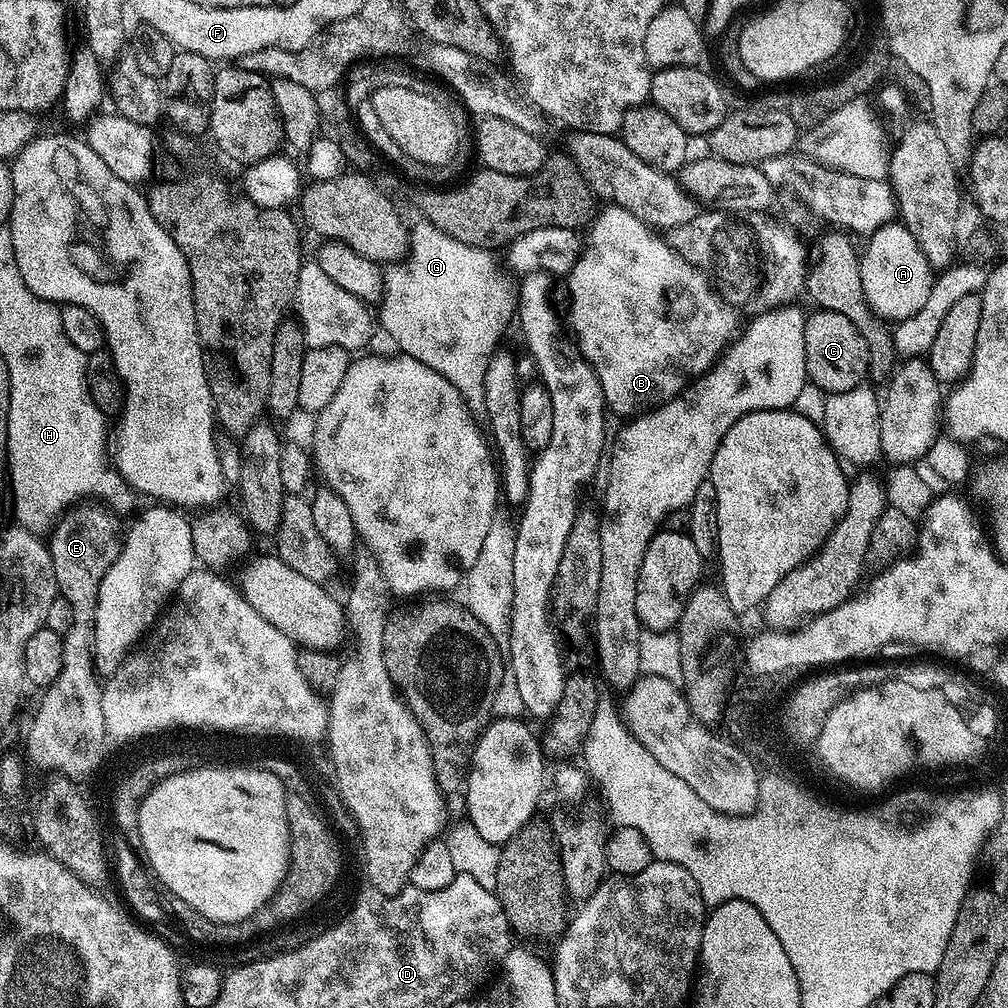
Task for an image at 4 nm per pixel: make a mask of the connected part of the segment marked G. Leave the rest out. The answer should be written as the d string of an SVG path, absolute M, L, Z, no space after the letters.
M419 221L410 232L410 255L385 271L385 295L378 320L403 355L430 366L463 396L467 408L478 418L485 410L484 376L499 342L518 312L517 293L500 282L491 251L470 247L442 233L428 221Z

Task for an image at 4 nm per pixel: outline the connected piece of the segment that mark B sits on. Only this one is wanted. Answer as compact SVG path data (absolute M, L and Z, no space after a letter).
M609 203L604 206L601 212L599 209L587 225L580 256L566 277L566 283L568 283L568 324L572 327L577 342L580 343L579 355L587 360L589 366L596 371L596 377L602 386L607 411L609 413L617 412L618 415L624 416L623 418L642 416L644 413L652 411L653 408L658 408L679 396L697 376L703 376L720 359L724 349L728 347L738 332L738 327L736 328L737 309L717 291L709 277L705 276L690 261L684 259L677 249L675 252L660 236L663 235L657 229L649 228L648 225L643 224L630 210Z

